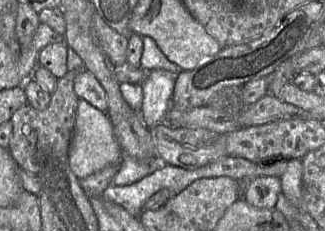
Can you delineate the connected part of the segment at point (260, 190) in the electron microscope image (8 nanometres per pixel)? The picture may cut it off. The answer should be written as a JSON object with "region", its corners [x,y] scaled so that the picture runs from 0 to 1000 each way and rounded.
{"region":[[[803,762],[763,792],[745,835],[745,857],[782,896],[834,905],[846,896],[862,835],[865,784],[858,766]]]}

